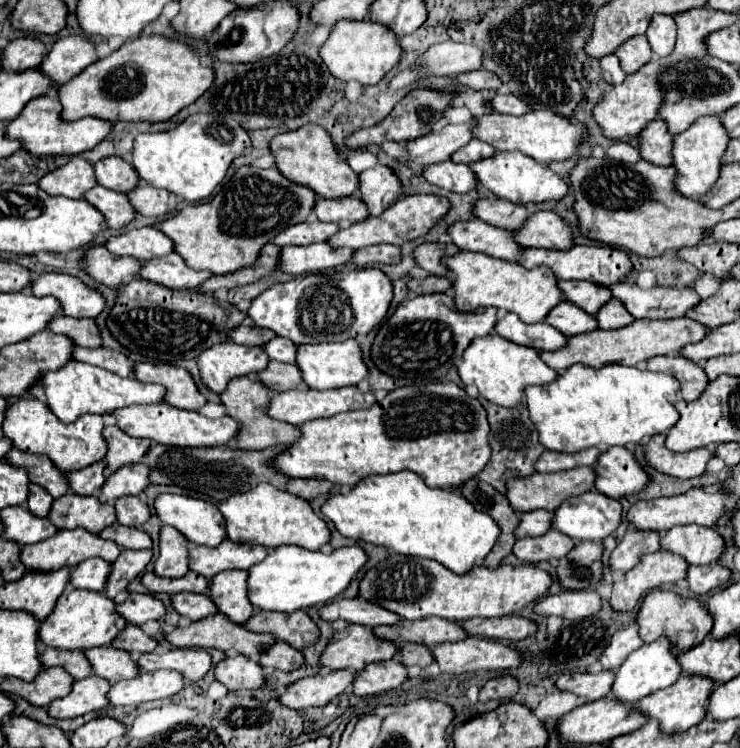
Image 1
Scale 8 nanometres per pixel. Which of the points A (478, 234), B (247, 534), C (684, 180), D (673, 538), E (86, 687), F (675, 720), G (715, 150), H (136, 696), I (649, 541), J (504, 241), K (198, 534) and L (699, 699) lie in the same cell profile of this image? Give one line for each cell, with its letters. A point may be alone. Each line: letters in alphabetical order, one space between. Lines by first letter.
A J
B
C G
D
E
F L
H
I
K

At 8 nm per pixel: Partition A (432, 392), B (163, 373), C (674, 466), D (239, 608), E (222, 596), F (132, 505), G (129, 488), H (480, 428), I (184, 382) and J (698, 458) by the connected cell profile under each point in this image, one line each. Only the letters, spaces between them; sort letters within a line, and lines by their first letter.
A H
B I
C J
D E
F
G

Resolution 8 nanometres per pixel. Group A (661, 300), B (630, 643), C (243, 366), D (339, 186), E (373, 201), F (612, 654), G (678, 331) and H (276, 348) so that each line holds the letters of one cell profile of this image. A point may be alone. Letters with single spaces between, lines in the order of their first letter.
A
B F
C
D
E
G
H

